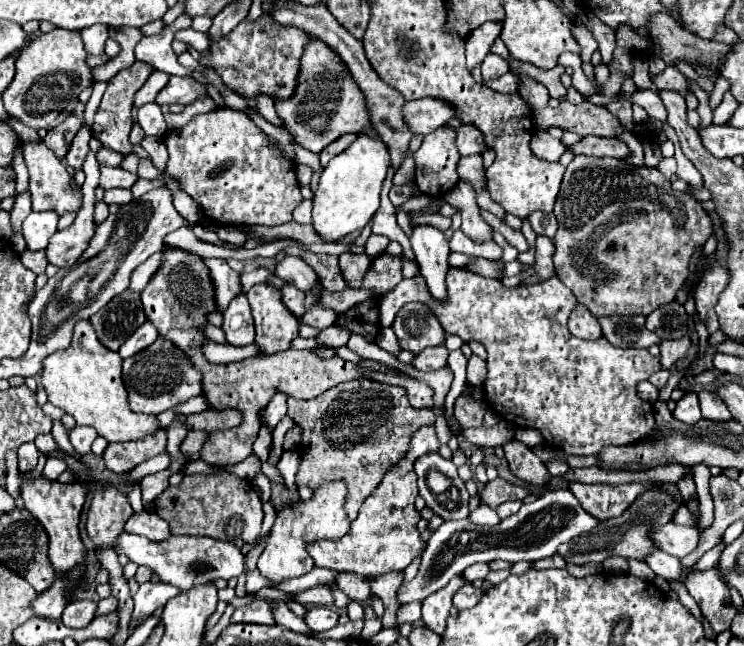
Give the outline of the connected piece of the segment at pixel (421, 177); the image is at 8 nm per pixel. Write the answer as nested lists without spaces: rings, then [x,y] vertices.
[[[448,126],[424,136],[416,160],[416,186],[426,196],[444,196],[456,182],[456,132]]]

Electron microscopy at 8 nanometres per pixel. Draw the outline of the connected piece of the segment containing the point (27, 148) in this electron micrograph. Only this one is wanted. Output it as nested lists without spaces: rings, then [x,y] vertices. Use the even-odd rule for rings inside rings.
[[[22,142],[22,154],[30,172],[32,210],[54,210],[58,216],[64,216],[66,212],[78,212],[82,206],[82,190],[74,184],[74,176],[68,166],[60,158],[56,158],[44,142]]]

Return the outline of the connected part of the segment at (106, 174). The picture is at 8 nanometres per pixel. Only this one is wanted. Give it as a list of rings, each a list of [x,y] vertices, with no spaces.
[[[100,164],[100,186],[104,190],[108,188],[132,188],[138,180],[136,174],[130,174],[122,168],[114,168],[114,166],[104,166]]]

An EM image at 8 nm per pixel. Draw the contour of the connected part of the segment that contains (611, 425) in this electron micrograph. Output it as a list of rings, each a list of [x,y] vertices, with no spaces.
[[[449,267],[446,286],[448,300],[440,304],[434,302],[428,290],[424,290],[422,278],[408,278],[398,282],[378,300],[380,326],[390,326],[396,312],[408,302],[420,300],[422,304],[426,304],[438,316],[442,328],[448,334],[458,334],[464,342],[476,340],[486,348],[488,378],[484,382],[484,396],[490,408],[514,426],[540,430],[548,446],[560,448],[566,454],[594,454],[604,446],[628,446],[652,436],[656,428],[652,404],[638,398],[636,384],[662,370],[660,358],[652,356],[648,350],[616,348],[606,338],[600,338],[596,342],[574,338],[568,330],[568,316],[576,304],[576,298],[572,290],[566,288],[556,276],[540,284],[506,288],[500,280],[486,280],[464,268]]]

